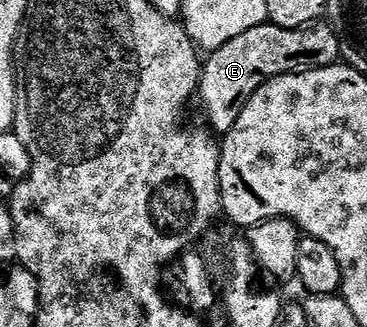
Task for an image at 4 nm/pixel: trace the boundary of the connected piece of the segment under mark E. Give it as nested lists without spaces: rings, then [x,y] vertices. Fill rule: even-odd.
[[[271,23],[250,27],[225,46],[207,54],[200,70],[198,101],[204,104],[204,113],[213,125],[211,128],[223,135],[238,123],[238,115],[242,107],[250,103],[254,91],[270,79],[334,65],[341,57],[341,34],[328,23],[313,23],[302,29],[287,29]]]

